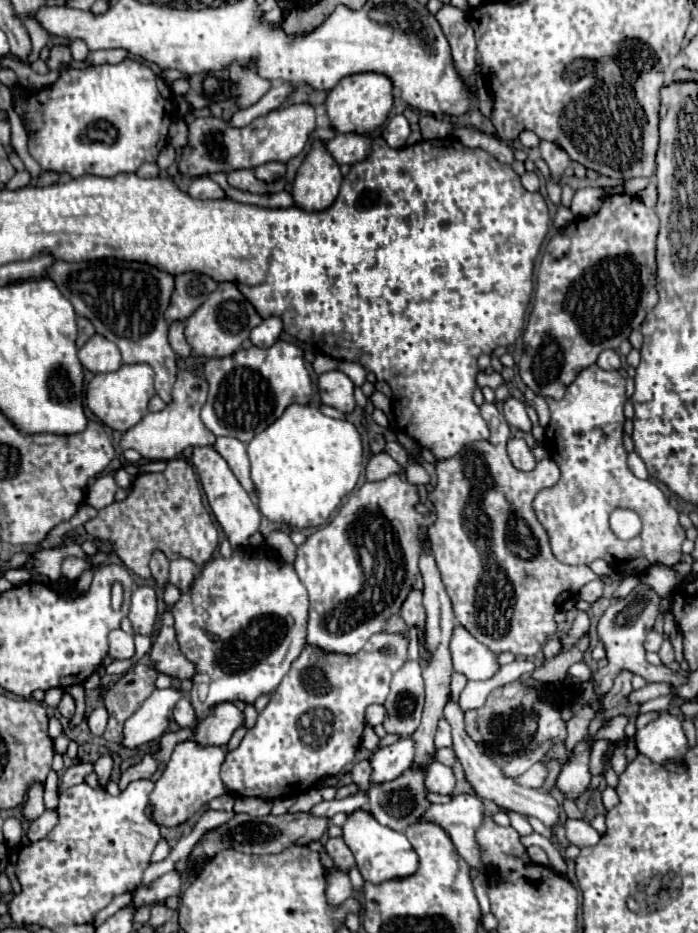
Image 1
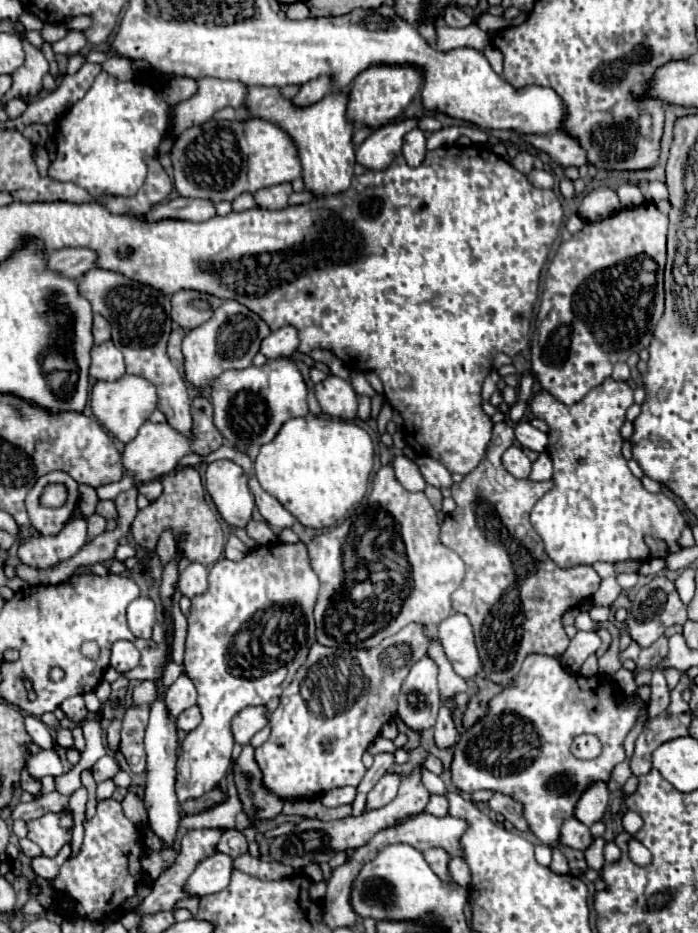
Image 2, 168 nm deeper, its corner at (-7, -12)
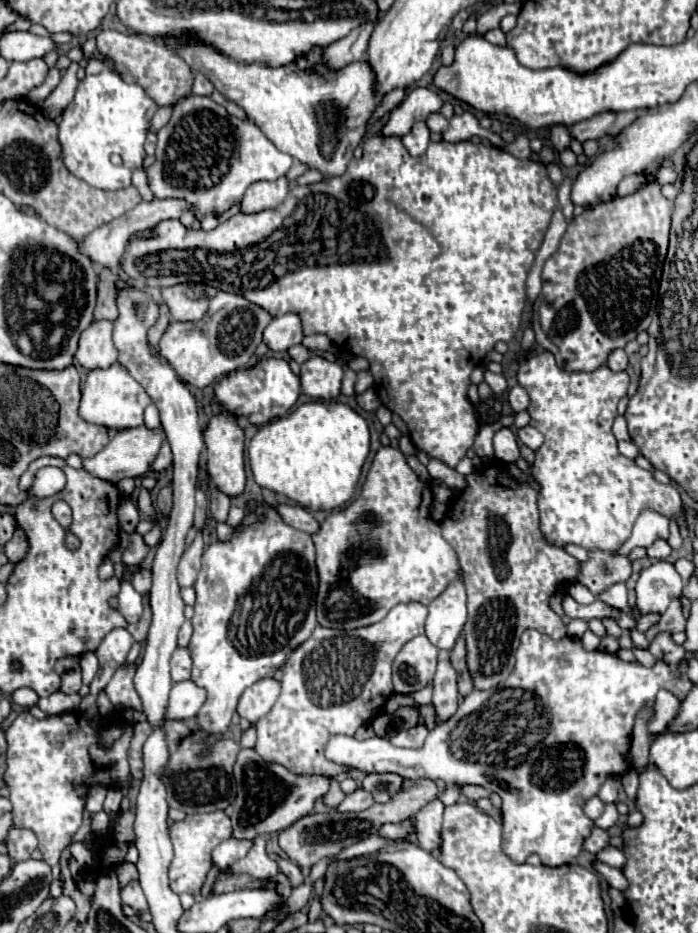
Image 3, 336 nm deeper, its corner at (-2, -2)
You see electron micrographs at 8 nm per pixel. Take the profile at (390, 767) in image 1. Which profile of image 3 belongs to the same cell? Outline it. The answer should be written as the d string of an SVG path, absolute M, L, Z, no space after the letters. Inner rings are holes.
M358 788L354 794L348 794L348 796L340 802L340 806L338 806L336 810L338 810L338 812L362 812L362 810L370 808L372 804L374 804L372 796L370 796L368 792L364 792L362 788Z

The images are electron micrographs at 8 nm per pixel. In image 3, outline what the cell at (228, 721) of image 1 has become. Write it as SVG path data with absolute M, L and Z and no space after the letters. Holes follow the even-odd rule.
M264 678L252 684L238 702L240 718L246 718L250 724L256 724L276 702L280 696L280 682L274 678Z

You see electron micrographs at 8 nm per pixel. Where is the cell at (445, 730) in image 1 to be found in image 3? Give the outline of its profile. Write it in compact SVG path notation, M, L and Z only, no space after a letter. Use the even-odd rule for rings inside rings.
M438 660L438 670L432 682L436 716L440 720L448 720L458 708L458 688L456 688L456 670L452 668L450 660Z

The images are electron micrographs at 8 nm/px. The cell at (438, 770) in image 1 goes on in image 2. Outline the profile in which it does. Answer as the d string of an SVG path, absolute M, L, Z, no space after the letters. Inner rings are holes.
M431 794L429 804L425 808L429 814L433 816L445 816L449 812L449 800L447 796L439 796L439 794Z

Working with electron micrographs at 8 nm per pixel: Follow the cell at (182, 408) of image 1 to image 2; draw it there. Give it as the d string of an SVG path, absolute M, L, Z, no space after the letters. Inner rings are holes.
M195 396L193 398L193 402L191 402L191 416L193 416L193 430L191 430L191 434L177 432L169 424L145 422L139 428L139 434L129 444L125 444L123 468L129 470L129 472L135 472L135 482L137 484L151 482L151 480L157 480L157 478L173 472L177 468L177 464L181 462L181 458L185 458L187 454L207 456L207 454L215 452L217 448L221 448L225 444L223 436L217 432L217 428L213 424L213 404L205 396Z

